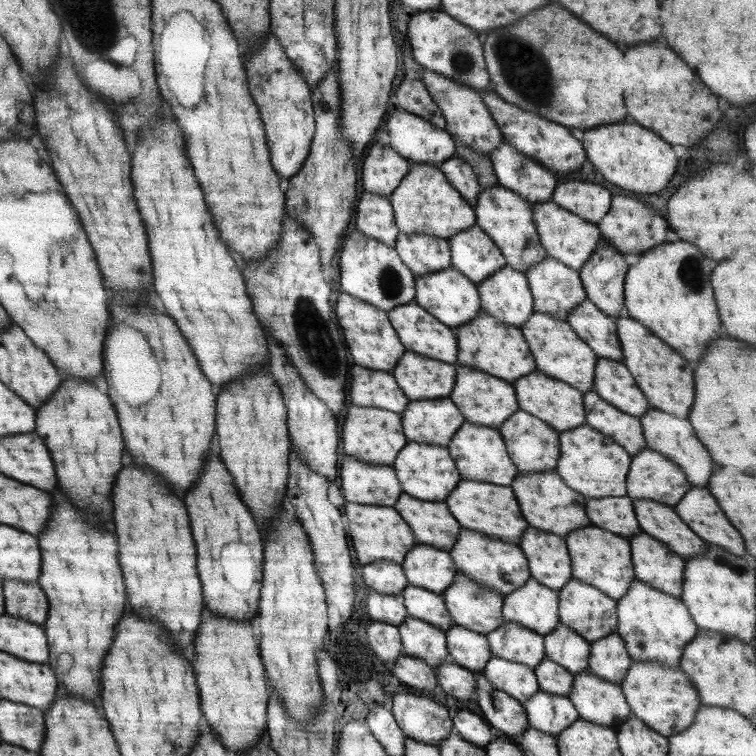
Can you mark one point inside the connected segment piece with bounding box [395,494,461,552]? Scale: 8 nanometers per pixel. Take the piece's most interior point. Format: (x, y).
(431, 523)

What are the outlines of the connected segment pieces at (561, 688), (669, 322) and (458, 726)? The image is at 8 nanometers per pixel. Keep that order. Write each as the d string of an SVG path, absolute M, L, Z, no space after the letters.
M544 658L534 669L539 691L567 697L572 689L574 675L565 668Z
M673 242L673 244L658 244L640 255L638 263L628 267L624 282L624 314L631 317L635 322L651 330L653 336L657 336L671 346L678 356L685 360L699 360L703 352L713 338L719 336L719 318L709 286L709 274L713 270L715 262L703 258L699 250L685 242Z
M464 707L453 716L452 728L463 740L476 747L484 748L493 739L489 724Z

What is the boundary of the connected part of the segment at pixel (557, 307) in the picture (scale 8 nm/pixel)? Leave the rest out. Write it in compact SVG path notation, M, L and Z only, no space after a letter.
M549 256L526 270L524 275L533 299L534 312L566 321L571 310L586 299L578 271Z

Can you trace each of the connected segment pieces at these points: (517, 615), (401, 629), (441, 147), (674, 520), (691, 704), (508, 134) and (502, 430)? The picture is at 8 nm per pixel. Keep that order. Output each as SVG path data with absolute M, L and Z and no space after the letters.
M530 578L521 588L503 597L500 613L504 622L520 624L543 637L559 624L558 591Z
M409 615L397 628L403 655L419 659L432 668L450 661L443 631Z
M396 109L387 118L387 134L390 147L399 156L410 163L438 166L447 159L454 157L455 147L453 136L445 130L439 130L426 120L404 110Z
M646 499L632 501L632 505L642 532L662 542L680 558L687 560L706 551L706 543L687 528L673 507Z
M632 662L619 685L630 712L647 728L667 738L673 736L675 732L683 732L691 724L695 710L699 706L699 698L681 670L661 670L653 664Z
M491 90L479 93L479 96L501 131L502 142L515 148L516 152L537 162L559 179L563 178L567 172L581 168L581 164L585 161L585 152L581 148L581 142L577 142L563 126L545 120L531 112L523 112L523 109L507 104L507 101L499 98Z
M517 410L503 423L503 426L499 427L498 432L505 442L507 456L517 466L519 472L545 472L555 468L560 455L558 433L541 420Z

